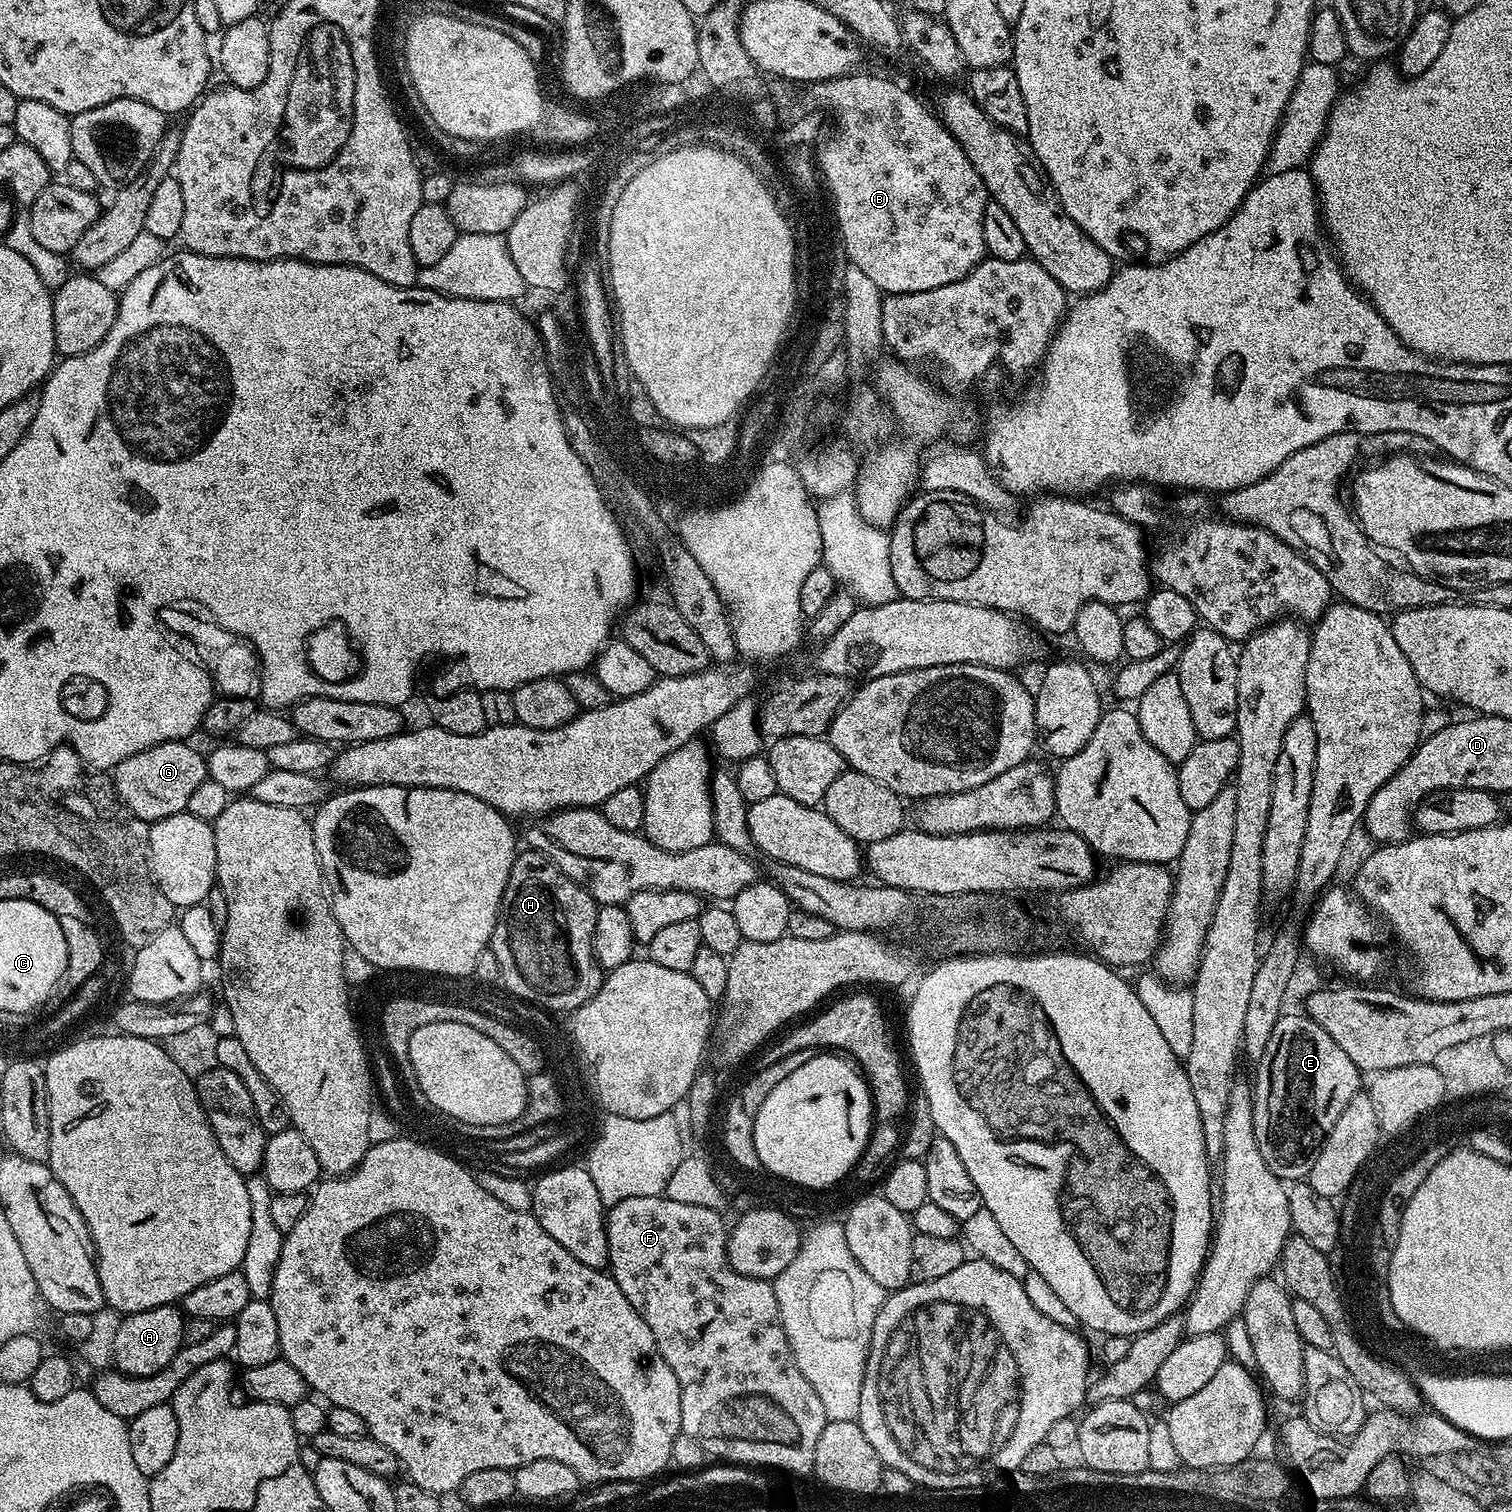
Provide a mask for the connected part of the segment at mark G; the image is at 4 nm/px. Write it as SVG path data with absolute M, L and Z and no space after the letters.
M183 740L162 742L158 746L150 746L150 750L142 750L130 758L126 758L114 769L114 783L116 794L121 802L128 807L138 818L155 822L162 818L170 818L174 814L185 811L191 795L202 782L208 779L208 762L203 751L191 748L191 743Z

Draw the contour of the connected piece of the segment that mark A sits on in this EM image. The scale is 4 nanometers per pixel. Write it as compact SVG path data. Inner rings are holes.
M176 1304L158 1306L154 1310L127 1313L120 1321L118 1332L114 1337L113 1352L110 1355L111 1363L116 1363L113 1364L115 1371L123 1372L126 1376L149 1376L162 1370L174 1358L174 1354L178 1354L178 1350L185 1345L185 1319L183 1311Z

